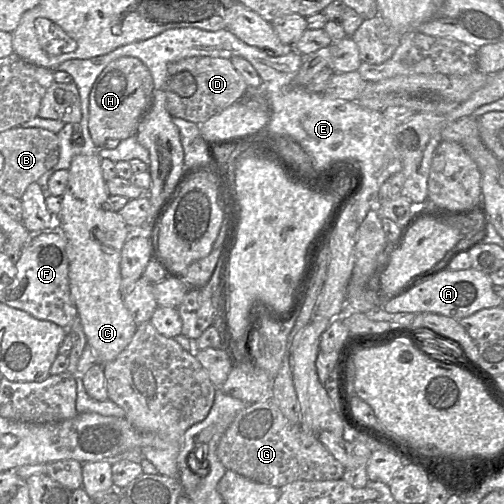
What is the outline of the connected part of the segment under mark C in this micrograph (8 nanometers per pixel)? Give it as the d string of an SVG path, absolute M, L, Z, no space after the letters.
M98 154L73 157L68 169L67 186L62 195L59 225L66 243L70 295L77 308L87 344L96 357L95 364L104 365L113 361L129 345L138 325L126 308L124 296L120 290L121 252L125 242L130 237L130 227L127 226L118 212L106 209L109 192L102 175L100 162L101 158Z

